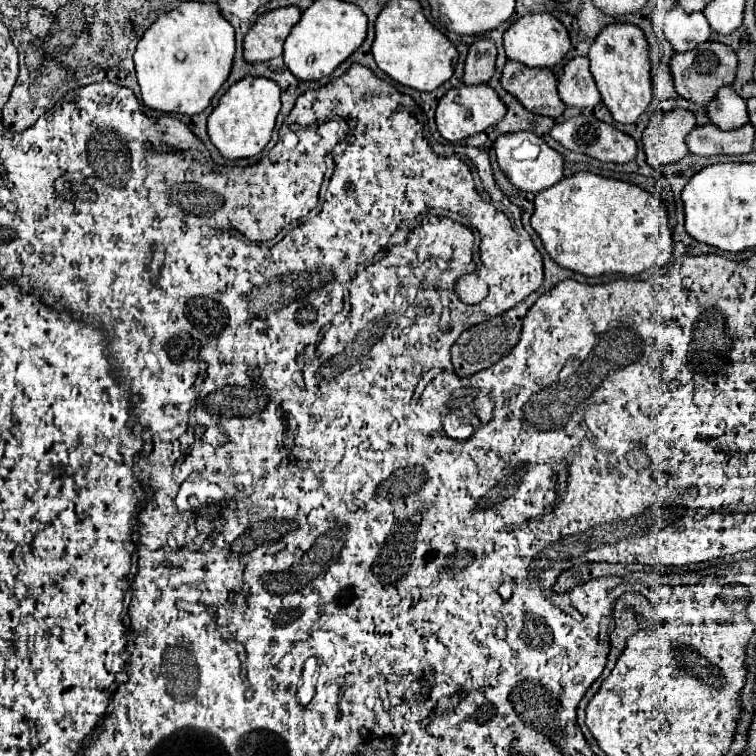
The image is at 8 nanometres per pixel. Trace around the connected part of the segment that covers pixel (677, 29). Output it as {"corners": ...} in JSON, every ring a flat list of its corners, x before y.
{"corners":[[677,4,667,12,663,20,663,32,675,52,687,52,701,42,707,42,711,28,703,12,685,14]]}

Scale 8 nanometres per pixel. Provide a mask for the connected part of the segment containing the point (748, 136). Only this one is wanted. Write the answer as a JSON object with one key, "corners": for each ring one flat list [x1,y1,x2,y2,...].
{"corners":[[705,124,705,126,695,126,687,134,685,144,689,152,699,156,747,154,753,148,753,138,755,138,755,128,751,128,751,124,745,124,731,132,715,128,715,124]]}

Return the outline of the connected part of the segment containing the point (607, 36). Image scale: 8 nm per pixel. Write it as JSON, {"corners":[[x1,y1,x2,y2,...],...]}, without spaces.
{"corners":[[609,24,605,26,589,48,587,58,591,60,591,74,603,104,619,124,635,122,651,104,651,66,649,66,649,44,643,32,635,24]]}

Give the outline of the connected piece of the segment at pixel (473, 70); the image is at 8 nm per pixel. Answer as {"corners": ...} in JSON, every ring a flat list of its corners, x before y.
{"corners":[[489,38,475,40,469,46,469,54,465,60,465,84,485,84,495,72,497,48]]}

